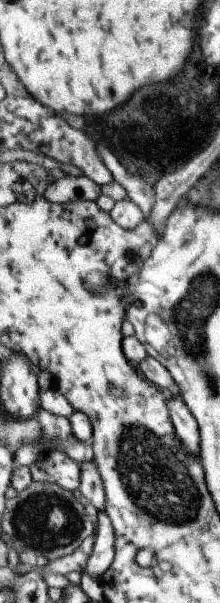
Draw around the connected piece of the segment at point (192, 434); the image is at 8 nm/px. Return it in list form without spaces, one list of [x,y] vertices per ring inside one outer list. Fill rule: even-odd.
[[[172,396],[168,405],[172,413],[172,421],[177,426],[177,434],[181,434],[181,440],[185,440],[185,448],[189,448],[189,452],[199,458],[201,438],[199,438],[198,420],[195,420],[195,415],[191,414],[191,410],[187,408],[187,403],[183,401],[183,398]]]

